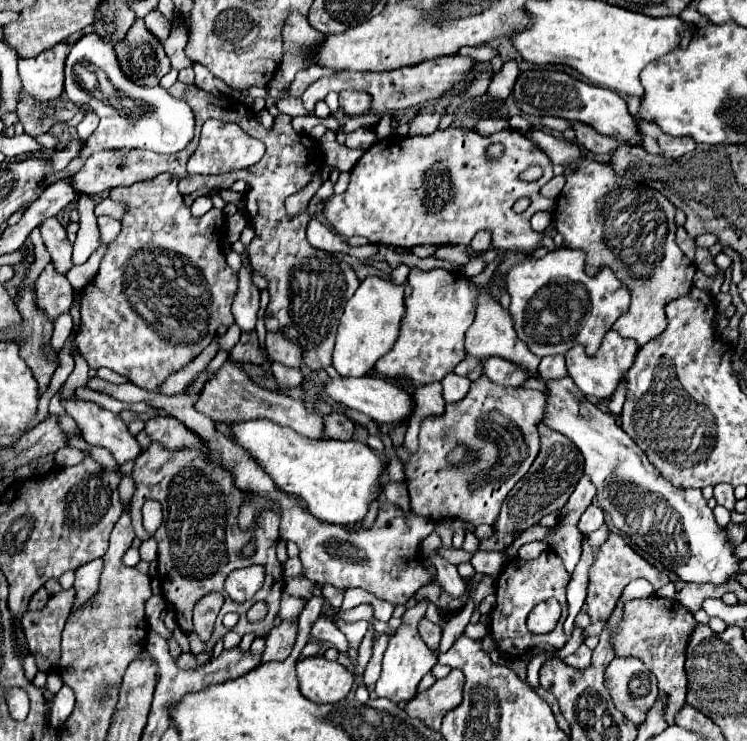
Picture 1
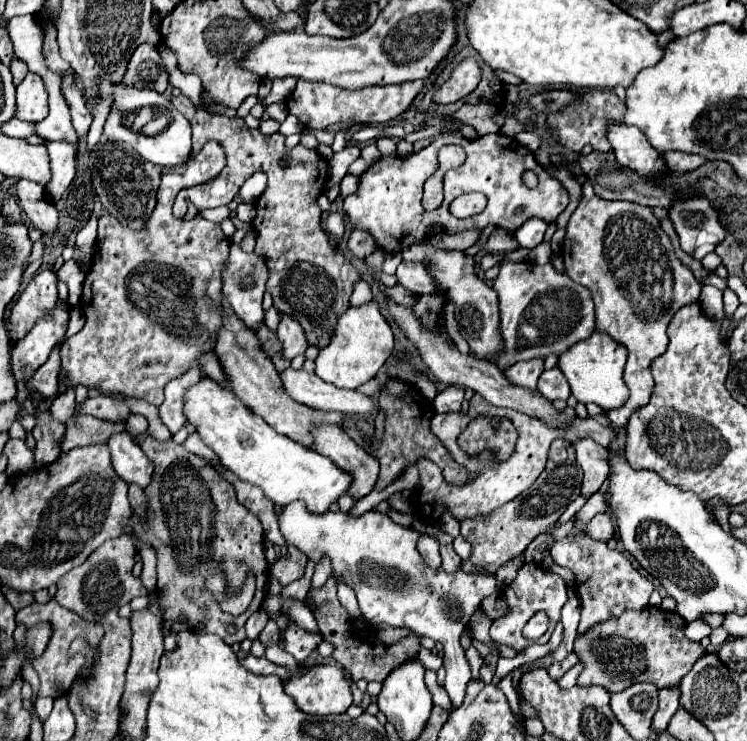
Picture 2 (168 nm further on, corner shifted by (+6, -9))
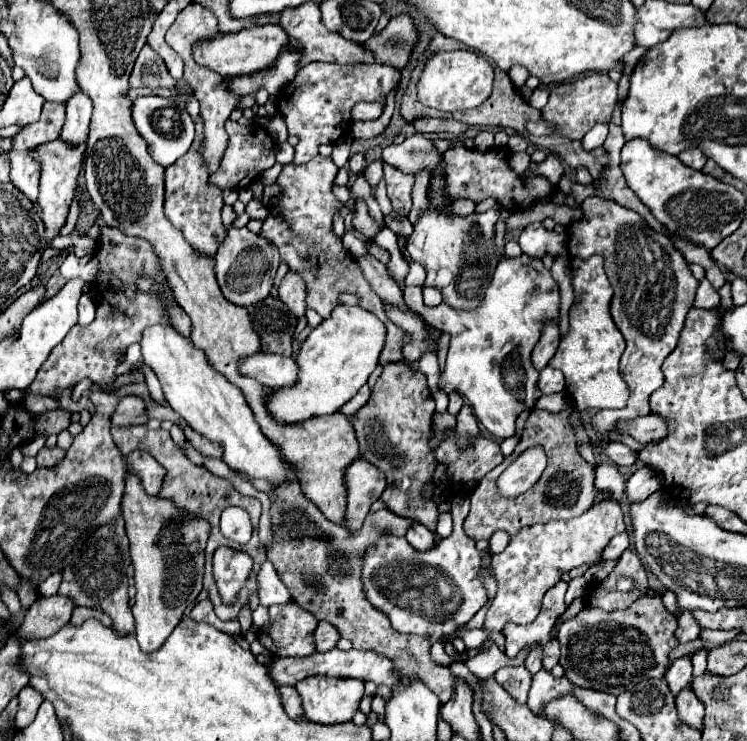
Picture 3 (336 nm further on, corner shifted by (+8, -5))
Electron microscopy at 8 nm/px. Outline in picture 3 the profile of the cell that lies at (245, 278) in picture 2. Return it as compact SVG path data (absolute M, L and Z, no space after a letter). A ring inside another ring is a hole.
M225 205L221 215L223 215L223 223L227 225L227 237L223 239L223 243L215 255L215 273L217 273L219 287L231 303L235 303L239 307L253 307L253 305L261 303L265 297L269 297L269 293L271 293L273 277L279 267L277 247L273 247L263 237L249 233L245 227L233 229L231 227L231 223L235 221L233 207Z

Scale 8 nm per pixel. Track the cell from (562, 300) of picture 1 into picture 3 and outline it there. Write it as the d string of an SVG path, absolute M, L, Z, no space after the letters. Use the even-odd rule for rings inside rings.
M525 253L515 259L501 257L487 293L475 311L455 311L445 303L425 307L421 301L421 287L403 287L403 297L427 323L451 335L447 365L439 379L441 391L459 391L465 395L481 425L499 441L513 435L517 415L525 409L533 409L535 401L541 397L537 391L537 375L527 375L533 373L529 361L531 351L545 325L561 317L561 293L551 271L541 259L533 259Z

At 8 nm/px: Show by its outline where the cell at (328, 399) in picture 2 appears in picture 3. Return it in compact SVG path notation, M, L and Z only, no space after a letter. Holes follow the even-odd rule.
M255 353L249 361L241 363L241 373L255 377L261 385L283 389L297 383L297 363L293 357L273 355L273 353Z

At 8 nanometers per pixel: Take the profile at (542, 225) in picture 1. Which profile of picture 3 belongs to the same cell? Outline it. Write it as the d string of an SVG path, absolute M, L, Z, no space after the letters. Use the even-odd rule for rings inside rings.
M531 223L521 231L519 245L529 257L543 257L545 253L561 253L563 239L559 239L559 235L553 231L547 231L541 223Z

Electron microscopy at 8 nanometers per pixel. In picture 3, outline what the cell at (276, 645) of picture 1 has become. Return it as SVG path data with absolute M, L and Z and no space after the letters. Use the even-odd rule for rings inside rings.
M319 621L317 629L313 631L313 639L315 639L317 651L329 651L329 649L335 647L335 643L339 639L339 633L327 621Z

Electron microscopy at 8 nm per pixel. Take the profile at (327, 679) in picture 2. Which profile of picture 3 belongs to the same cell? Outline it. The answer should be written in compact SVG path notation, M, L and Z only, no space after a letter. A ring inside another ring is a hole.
M313 675L295 685L303 699L305 719L315 723L351 721L363 697L363 681Z

